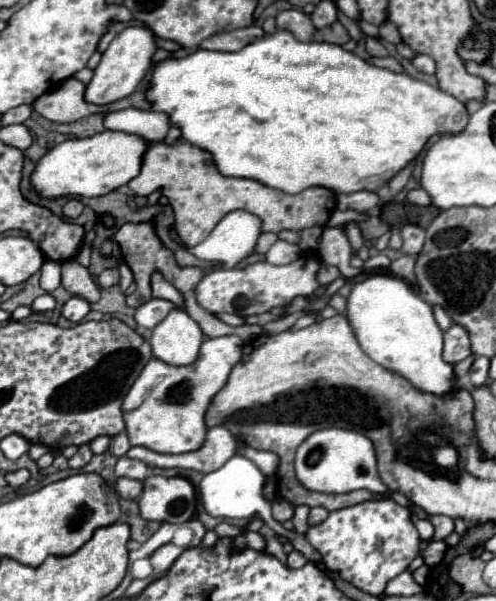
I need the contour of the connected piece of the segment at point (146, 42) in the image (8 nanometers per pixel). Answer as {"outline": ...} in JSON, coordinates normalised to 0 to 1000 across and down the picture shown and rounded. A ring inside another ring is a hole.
{"outline":[[[262,43],[254,50],[246,50],[218,77],[218,83],[206,90],[202,106],[190,116],[190,126],[181,133],[181,140],[173,143],[173,156],[169,166],[194,176],[218,176],[242,163],[262,160],[266,153],[274,153],[274,146],[282,143],[294,113],[302,110],[302,97],[315,83],[315,70],[310,70],[310,57],[302,47],[274,47]]]}

